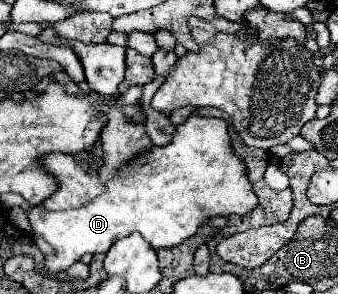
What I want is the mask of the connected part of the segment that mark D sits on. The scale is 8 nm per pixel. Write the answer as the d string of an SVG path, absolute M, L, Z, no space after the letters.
M191 114L183 124L179 124L173 140L167 146L153 146L149 152L139 154L133 162L129 162L129 166L125 166L125 170L121 170L119 178L109 180L105 186L105 194L73 210L51 212L39 206L29 208L27 218L33 232L43 236L55 248L53 256L45 256L45 268L49 274L67 270L83 254L105 254L115 240L133 232L139 232L155 250L171 248L191 238L201 224L209 222L209 218L231 214L245 216L257 206L257 196L253 192L253 184L249 182L247 166L231 146L227 122L221 118L205 118L199 114Z

